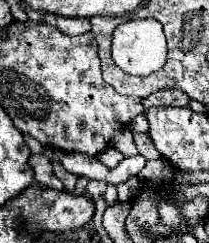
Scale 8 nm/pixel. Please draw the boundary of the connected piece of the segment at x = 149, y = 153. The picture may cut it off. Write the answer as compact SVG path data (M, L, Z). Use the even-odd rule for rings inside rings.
M134 134L134 142L138 146L138 152L146 158L146 160L154 160L154 158L160 158L162 154L158 154L152 138L148 134Z

